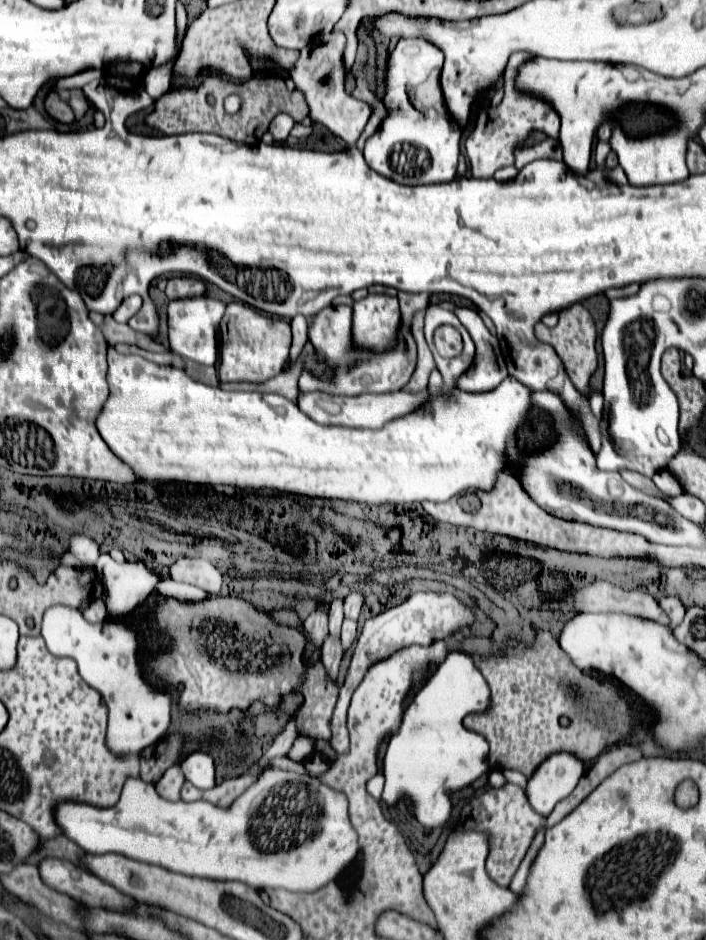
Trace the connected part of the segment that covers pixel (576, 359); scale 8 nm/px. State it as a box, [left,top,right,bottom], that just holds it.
[535,303,599,373]

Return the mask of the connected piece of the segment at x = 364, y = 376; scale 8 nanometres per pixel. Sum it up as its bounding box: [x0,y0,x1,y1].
[299,305,417,395]

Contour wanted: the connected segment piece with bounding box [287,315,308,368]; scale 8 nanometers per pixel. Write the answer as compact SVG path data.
M296 315L291 321L292 328L292 345L289 353L288 367L291 367L301 354L305 343L308 340L307 329L308 323L303 315Z

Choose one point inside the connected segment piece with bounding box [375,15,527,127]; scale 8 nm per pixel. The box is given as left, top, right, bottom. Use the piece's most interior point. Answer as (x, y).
(476, 52)

